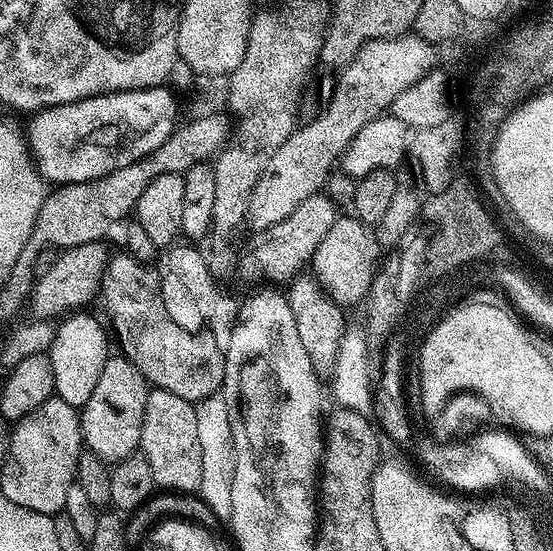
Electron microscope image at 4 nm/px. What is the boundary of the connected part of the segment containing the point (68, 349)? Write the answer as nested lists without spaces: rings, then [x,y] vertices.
[[[75,311],[62,323],[62,326],[59,324],[54,330],[48,354],[52,363],[54,392],[57,397],[64,399],[64,403],[81,407],[88,403],[92,390],[100,380],[100,371],[104,371],[104,363],[112,355],[112,341],[108,336],[107,326],[105,324],[102,326],[96,318],[89,317],[86,311]]]

